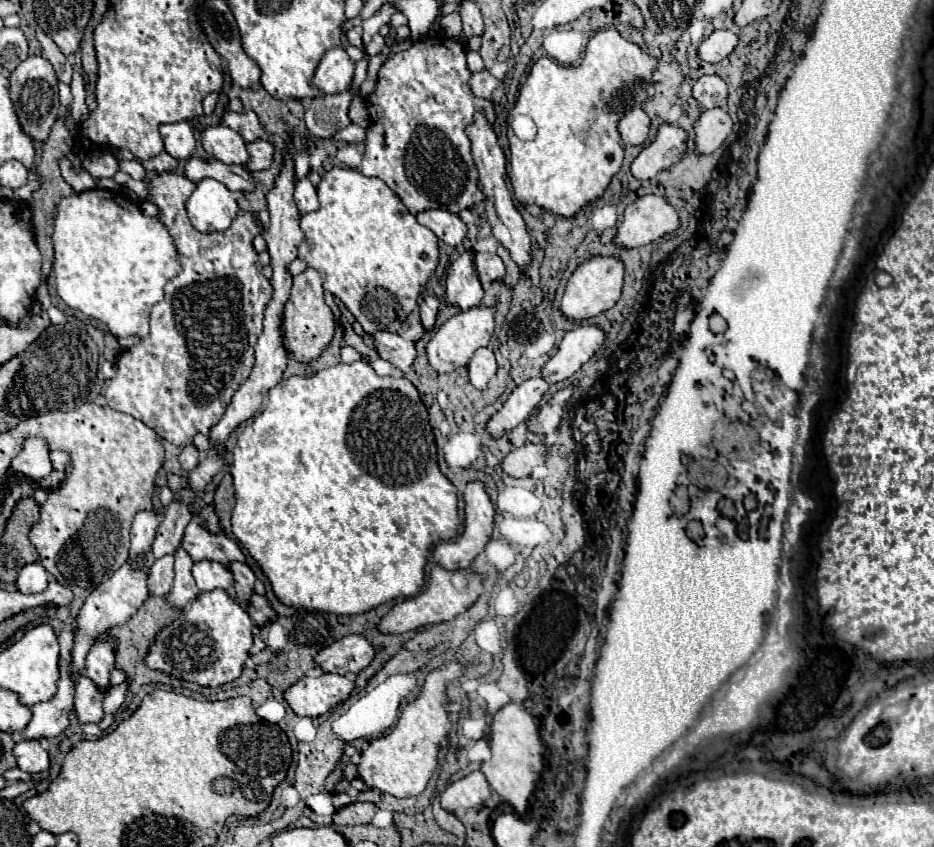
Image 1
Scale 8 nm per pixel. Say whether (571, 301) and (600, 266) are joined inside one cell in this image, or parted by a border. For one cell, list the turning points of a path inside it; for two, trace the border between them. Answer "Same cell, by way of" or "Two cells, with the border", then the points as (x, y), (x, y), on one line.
Same cell, by way of (590, 291)

